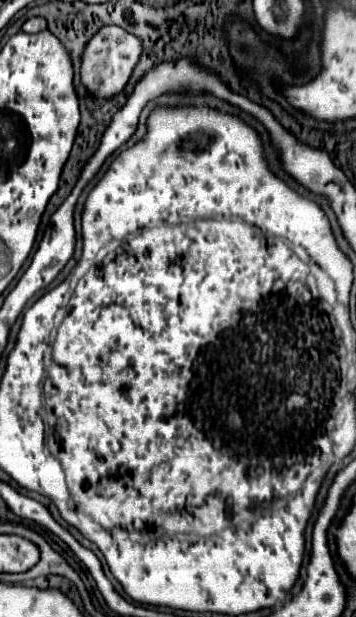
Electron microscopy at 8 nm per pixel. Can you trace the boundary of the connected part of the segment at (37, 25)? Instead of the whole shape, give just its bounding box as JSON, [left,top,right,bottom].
[21,18,47,34]

